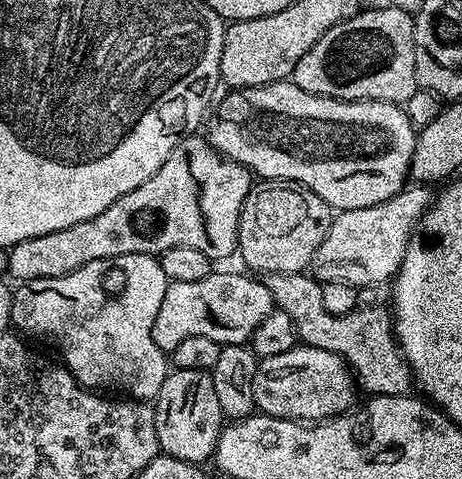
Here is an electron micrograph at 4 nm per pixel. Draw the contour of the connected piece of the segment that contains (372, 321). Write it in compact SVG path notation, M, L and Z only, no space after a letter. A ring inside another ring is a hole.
M307 272L268 274L265 283L275 298L276 307L284 310L289 320L293 320L298 341L304 346L325 348L325 352L333 352L344 358L351 367L351 373L360 391L405 394L412 389L413 379L407 361L399 351L399 344L386 309L379 310L381 308L378 305L371 305L356 308L352 314L333 316L325 312L325 304L321 301L320 283Z

